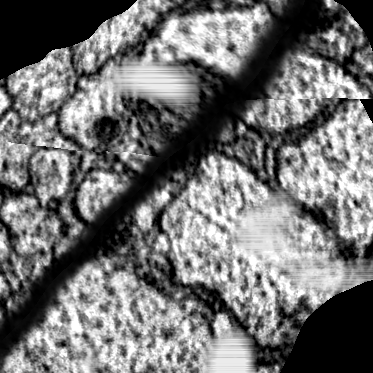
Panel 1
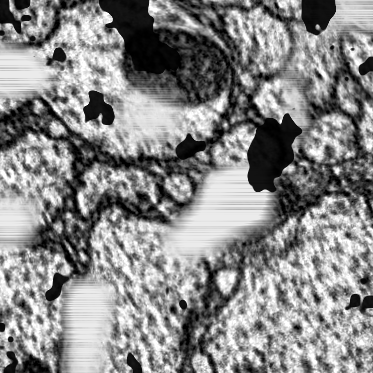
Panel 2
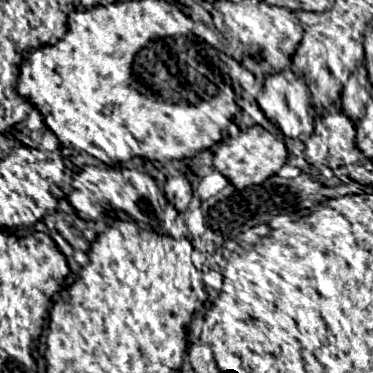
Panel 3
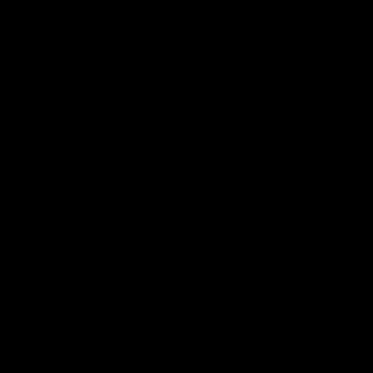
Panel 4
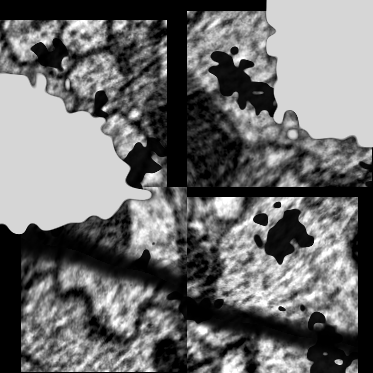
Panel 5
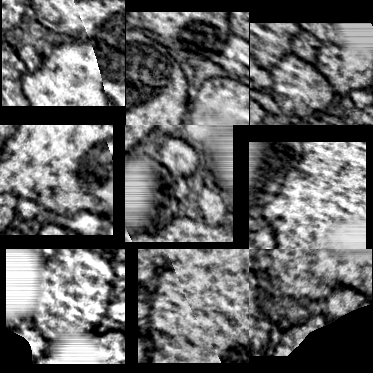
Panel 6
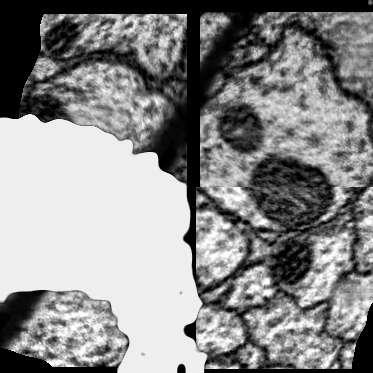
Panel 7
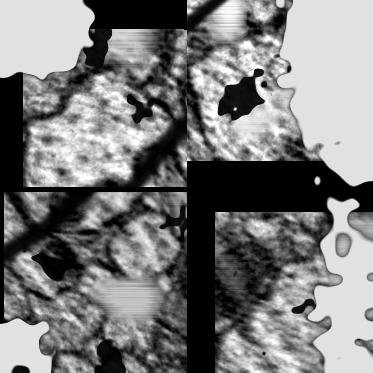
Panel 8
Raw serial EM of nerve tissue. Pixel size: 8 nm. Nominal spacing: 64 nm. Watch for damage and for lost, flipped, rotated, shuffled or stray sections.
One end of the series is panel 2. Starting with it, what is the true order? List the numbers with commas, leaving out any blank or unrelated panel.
2, 3, 1, 8, 7, 6, 5

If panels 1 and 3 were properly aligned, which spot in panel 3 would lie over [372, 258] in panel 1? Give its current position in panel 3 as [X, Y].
[19, 372]

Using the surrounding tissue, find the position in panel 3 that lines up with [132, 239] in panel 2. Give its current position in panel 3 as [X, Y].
[144, 254]

